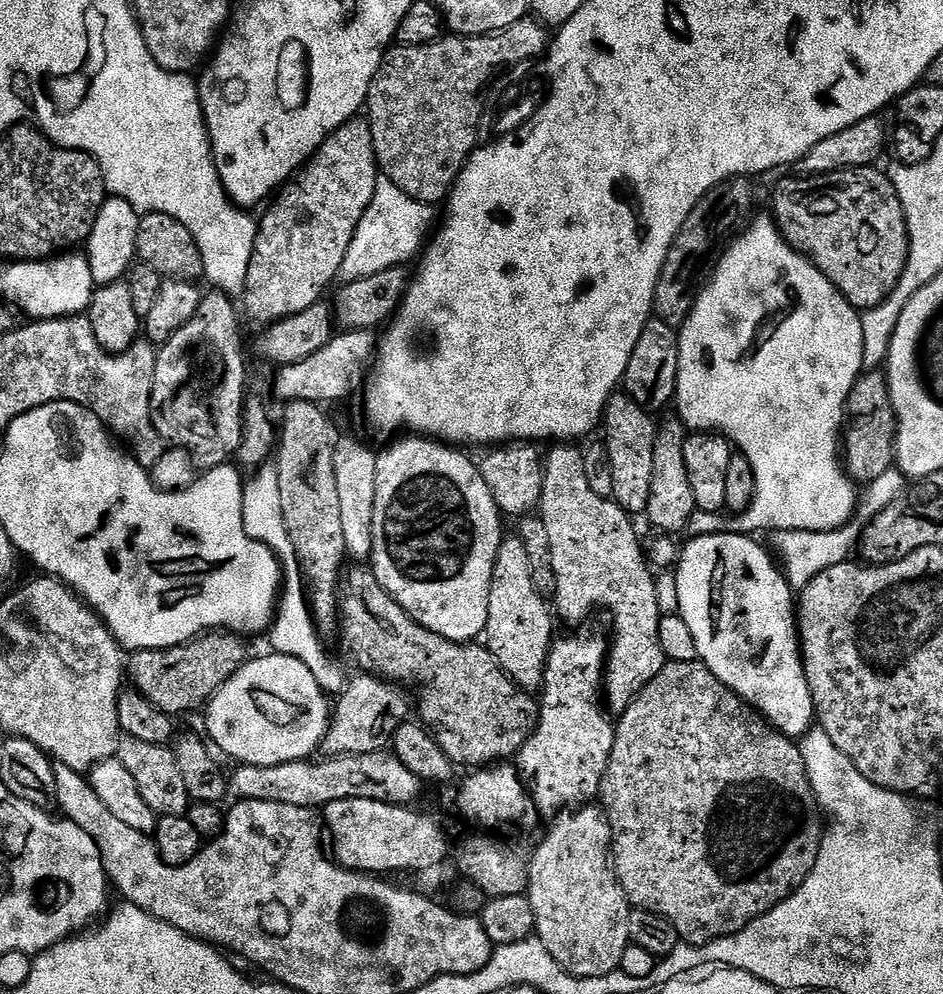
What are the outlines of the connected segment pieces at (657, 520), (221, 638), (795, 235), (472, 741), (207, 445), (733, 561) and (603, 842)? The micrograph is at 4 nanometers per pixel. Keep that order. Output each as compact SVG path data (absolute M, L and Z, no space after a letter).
M679 418L673 420L660 420L656 430L656 441L654 442L654 482L650 486L650 502L646 519L664 534L675 534L689 527L691 516L696 512L697 506L694 502L694 490L690 490L690 474L686 474L686 450L684 443L687 442L690 432L685 421Z
M209 630L199 636L194 640L189 640L187 644L179 644L173 648L142 648L133 651L131 655L127 657L126 660L126 676L130 681L132 679L131 687L137 692L141 692L146 699L150 702L154 702L154 706L158 706L158 710L168 713L169 716L173 718L183 717L187 713L200 712L201 709L207 705L208 701L212 699L213 694L222 687L226 681L231 678L231 676L236 673L243 664L247 664L250 659L250 653L248 653L248 648L244 645L245 637L243 635L230 632L227 630Z
M876 166L871 168L847 168L841 172L831 172L825 176L810 176L799 178L800 180L784 180L777 186L776 193L772 196L772 204L776 207L774 219L776 227L780 229L781 236L784 237L784 240L795 252L802 253L819 272L826 274L828 281L857 310L867 310L881 304L894 290L894 286L898 286L898 282L902 278L902 270L906 270L906 262L908 261L908 219L902 210L902 202L898 198L898 190L894 190L894 186L892 185L891 175L887 171L879 172L878 169L879 167Z
M352 567L343 573L340 582L338 626L342 632L344 630L344 644L349 654L360 663L359 671L408 690L420 688L419 719L453 765L469 764L467 767L475 770L515 757L540 721L537 701L500 669L494 654L490 654L483 643L459 644L450 638L442 638L442 634L434 634L434 630L426 630L426 626L410 618L410 614L390 598L371 567Z
M215 290L203 297L194 318L178 330L167 342L159 345L152 391L152 421L154 430L165 445L181 448L192 455L197 469L207 470L227 464L235 457L244 437L244 344L240 341L240 316L233 301L222 291Z
M718 533L689 540L679 553L675 569L676 600L680 603L678 615L684 619L686 626L690 626L690 634L694 634L700 663L705 664L714 678L723 682L735 696L765 716L784 736L803 738L814 727L816 707L804 673L792 585L777 561L773 557L772 561L767 550L755 544L756 540L751 535Z
M576 806L565 810L551 821L552 829L530 856L528 891L530 906L534 906L535 935L554 954L554 962L570 974L582 978L598 978L617 971L630 943L630 914L634 911L612 867L612 827L608 813L600 806Z

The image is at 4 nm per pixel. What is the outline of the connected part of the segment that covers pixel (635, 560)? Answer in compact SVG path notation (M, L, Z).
M560 442L544 456L544 481L538 505L538 516L546 522L550 533L550 554L556 575L554 612L568 624L580 624L587 616L605 608L612 615L612 636L604 670L602 700L607 711L619 718L634 702L634 698L651 680L664 669L666 663L662 642L658 640L658 628L662 609L660 592L656 589L653 569L646 559L645 545L640 545L640 536L632 525L633 517L625 512L615 500L594 494L590 482L586 482L583 451L568 442Z

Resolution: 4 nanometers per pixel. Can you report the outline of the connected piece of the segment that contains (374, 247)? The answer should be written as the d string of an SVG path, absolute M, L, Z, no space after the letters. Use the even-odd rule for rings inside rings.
M386 178L377 179L374 198L366 214L362 214L362 222L358 222L350 250L346 250L346 258L342 258L339 279L347 282L370 278L370 274L407 265L407 260L415 261L433 231L434 212L433 205L410 198L410 194L398 190L394 182Z

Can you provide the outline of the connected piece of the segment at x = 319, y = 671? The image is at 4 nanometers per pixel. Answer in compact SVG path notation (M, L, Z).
M274 464L261 465L245 481L243 490L243 529L250 538L266 545L279 558L282 571L281 594L278 598L277 613L273 617L268 635L270 634L271 648L277 655L296 657L303 662L314 675L321 689L330 696L342 693L346 683L341 666L330 658L320 639L319 628L308 607L307 592L304 589L304 580L298 566L297 554L294 553L294 544L286 530L286 520L283 517L282 494L279 493L278 472Z

